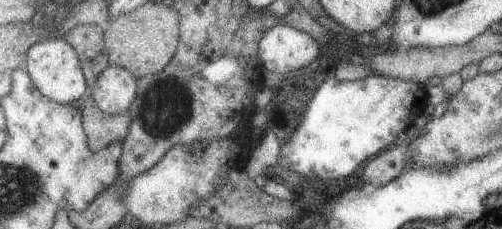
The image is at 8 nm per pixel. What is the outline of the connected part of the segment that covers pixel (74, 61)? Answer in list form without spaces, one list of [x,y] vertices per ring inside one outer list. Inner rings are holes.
[[[64,35],[60,38],[50,38],[35,44],[29,50],[29,60],[26,69],[41,90],[41,93],[59,103],[72,104],[78,98],[84,98],[90,93],[90,86],[83,69],[80,54]]]

